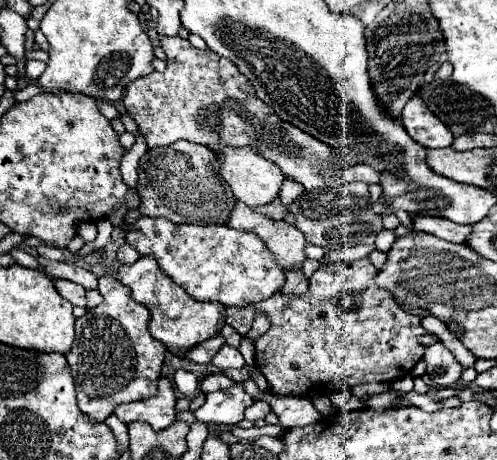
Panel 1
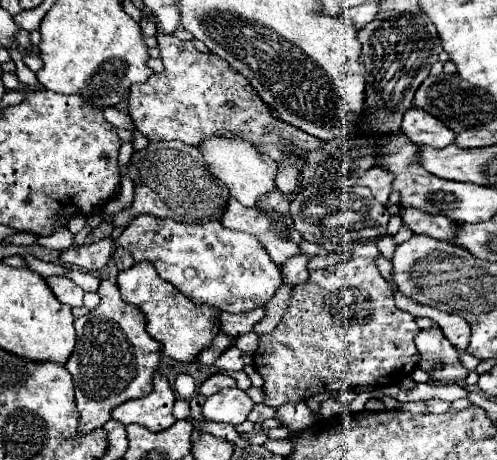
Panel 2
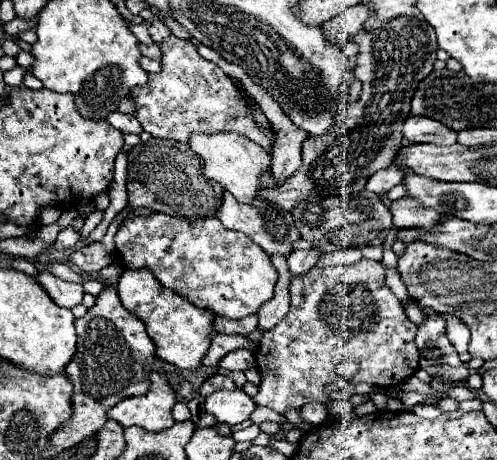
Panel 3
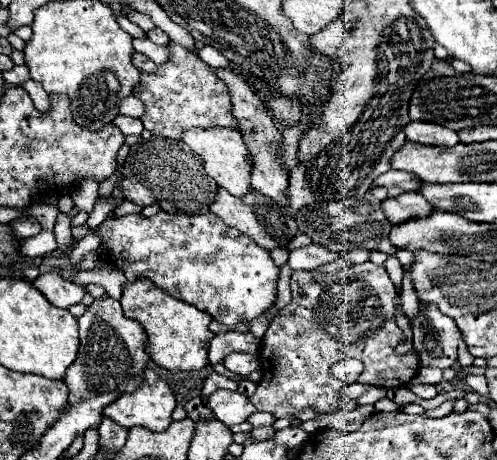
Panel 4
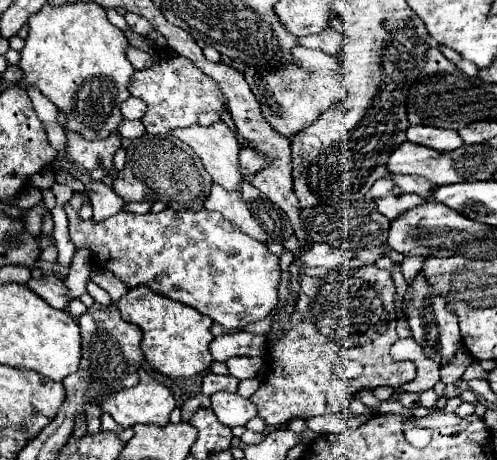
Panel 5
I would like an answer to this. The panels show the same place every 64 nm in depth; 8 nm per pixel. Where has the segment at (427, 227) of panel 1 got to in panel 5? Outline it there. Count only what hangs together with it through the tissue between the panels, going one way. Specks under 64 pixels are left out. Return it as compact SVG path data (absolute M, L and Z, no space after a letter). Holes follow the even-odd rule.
M388 192L384 198L376 198L376 208L388 218L396 218L398 214L404 214L406 210L412 210L414 206L424 204L426 200L416 196L416 194L398 194L398 192Z

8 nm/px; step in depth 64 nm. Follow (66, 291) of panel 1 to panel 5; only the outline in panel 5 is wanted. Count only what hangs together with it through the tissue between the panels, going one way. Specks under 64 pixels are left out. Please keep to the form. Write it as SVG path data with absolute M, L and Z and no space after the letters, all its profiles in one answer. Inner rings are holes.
M42 276L38 280L32 278L26 282L26 286L56 310L64 310L70 304L66 298L66 286L56 276Z

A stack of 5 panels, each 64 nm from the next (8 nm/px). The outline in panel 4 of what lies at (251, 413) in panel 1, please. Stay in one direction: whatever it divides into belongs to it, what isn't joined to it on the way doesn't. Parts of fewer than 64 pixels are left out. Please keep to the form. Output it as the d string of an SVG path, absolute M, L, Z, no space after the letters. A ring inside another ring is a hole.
M254 412L254 414L248 418L248 422L252 424L252 428L258 428L258 426L272 426L272 424L274 424L272 416L268 416L266 412Z

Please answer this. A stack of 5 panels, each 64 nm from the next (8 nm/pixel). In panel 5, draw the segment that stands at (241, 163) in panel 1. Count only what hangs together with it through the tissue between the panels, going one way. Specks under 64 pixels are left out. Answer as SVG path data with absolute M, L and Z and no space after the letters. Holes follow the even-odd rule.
M214 122L210 126L188 126L188 128L176 128L172 132L172 136L176 136L178 140L182 140L184 144L188 144L196 156L202 160L206 172L212 176L212 180L216 184L220 184L226 190L236 190L240 186L240 180L244 178L240 174L240 166L238 166L238 152L240 152L240 144L234 136L234 132L224 124L224 122Z

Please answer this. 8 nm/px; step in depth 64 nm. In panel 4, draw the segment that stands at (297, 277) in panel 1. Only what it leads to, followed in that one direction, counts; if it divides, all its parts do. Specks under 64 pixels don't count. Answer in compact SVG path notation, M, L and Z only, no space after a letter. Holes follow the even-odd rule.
M310 244L310 246L304 246L300 250L292 250L288 264L292 270L316 270L322 264L336 262L340 256L342 254L332 252L320 244Z

